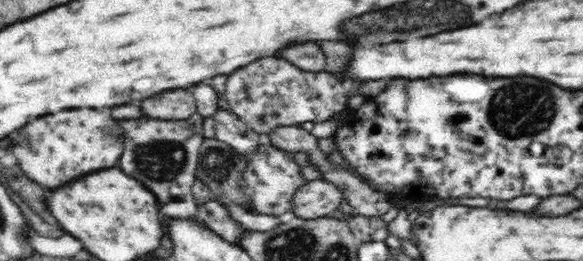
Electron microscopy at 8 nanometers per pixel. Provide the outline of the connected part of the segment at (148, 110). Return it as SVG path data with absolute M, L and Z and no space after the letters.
M163 91L141 101L141 109L147 117L163 120L184 120L196 112L195 99L189 91Z

